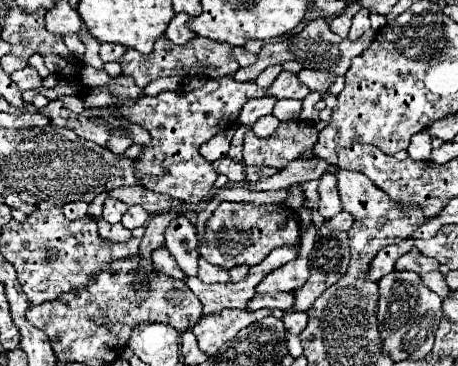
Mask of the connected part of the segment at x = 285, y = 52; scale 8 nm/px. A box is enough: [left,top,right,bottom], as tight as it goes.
[234,19,376,81]

